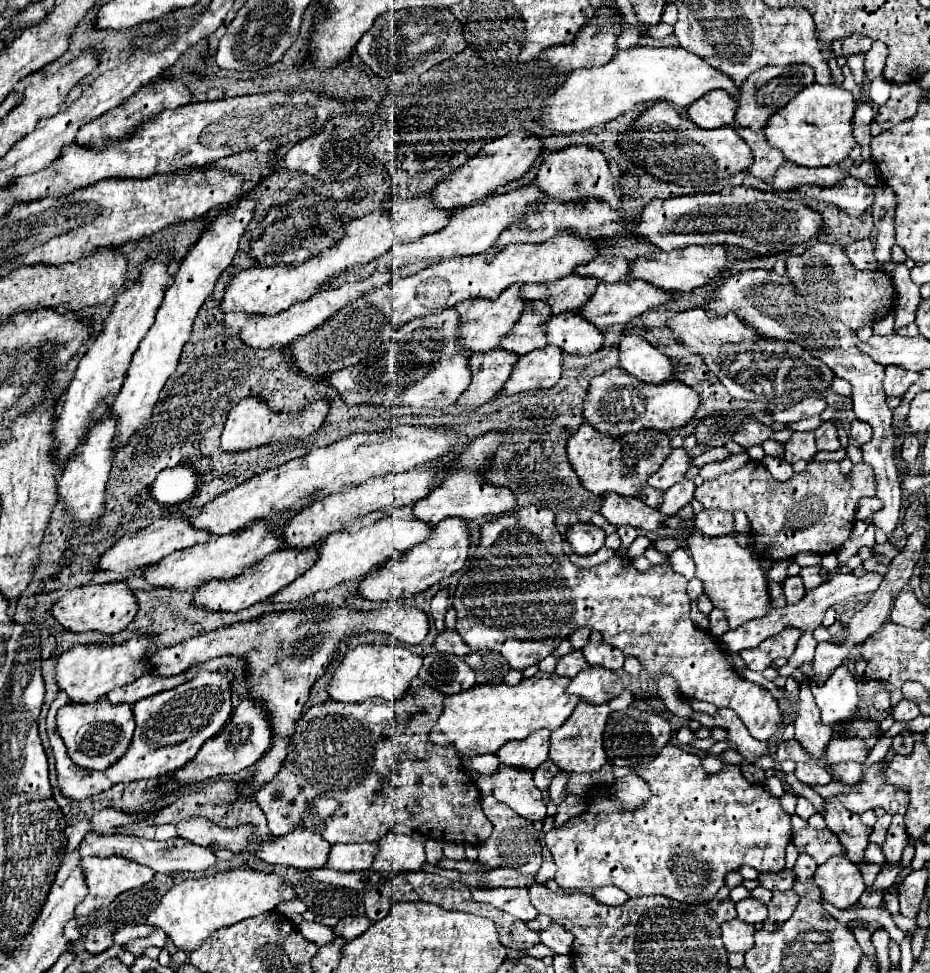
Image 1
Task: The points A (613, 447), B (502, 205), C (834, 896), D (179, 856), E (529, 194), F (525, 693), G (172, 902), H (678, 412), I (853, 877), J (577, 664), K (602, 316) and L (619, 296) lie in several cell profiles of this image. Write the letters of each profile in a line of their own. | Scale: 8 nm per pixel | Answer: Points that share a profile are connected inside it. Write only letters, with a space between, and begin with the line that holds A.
A
B E
C I
D
F
G
H
J
K L

